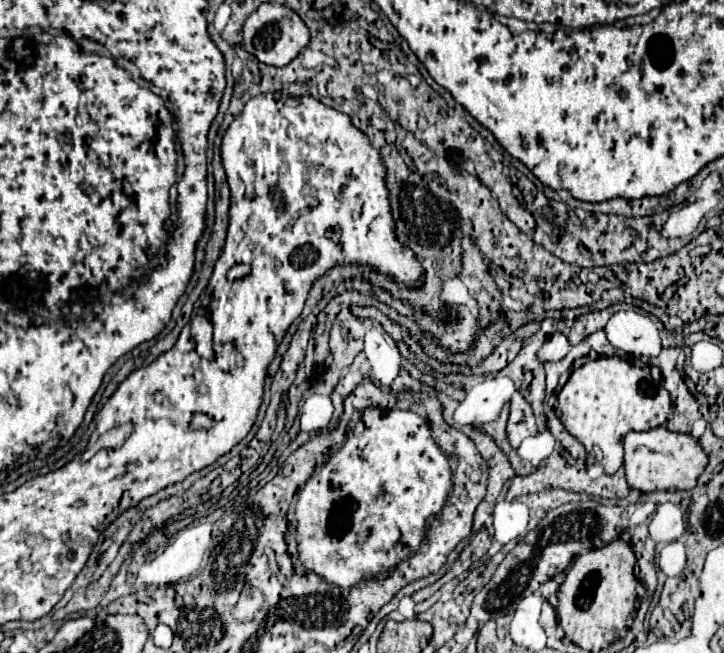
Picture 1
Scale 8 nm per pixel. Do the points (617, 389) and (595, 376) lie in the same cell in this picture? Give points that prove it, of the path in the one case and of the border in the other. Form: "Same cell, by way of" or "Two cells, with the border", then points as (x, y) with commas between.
Same cell, by way of (606, 387)

